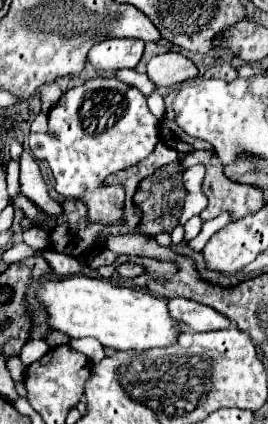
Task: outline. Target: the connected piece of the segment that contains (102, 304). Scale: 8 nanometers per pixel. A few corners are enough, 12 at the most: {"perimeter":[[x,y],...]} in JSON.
{"perimeter":[[88,274],[46,278],[52,330],[110,350],[168,348],[164,298]]}

